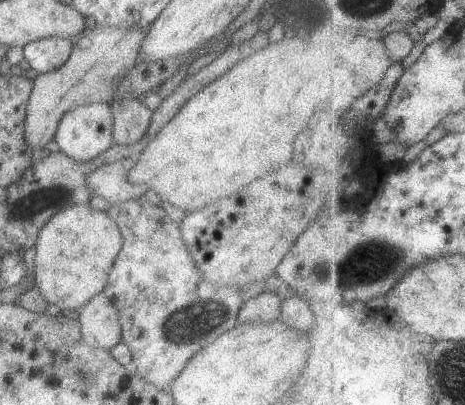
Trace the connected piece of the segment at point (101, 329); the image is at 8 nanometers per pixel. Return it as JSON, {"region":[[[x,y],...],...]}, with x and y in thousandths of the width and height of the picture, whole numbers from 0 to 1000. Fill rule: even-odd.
{"region":[[[209,726],[166,765],[172,830],[187,857],[234,867],[258,844],[258,798],[234,736]]]}

